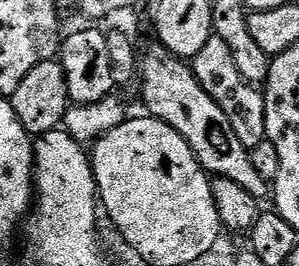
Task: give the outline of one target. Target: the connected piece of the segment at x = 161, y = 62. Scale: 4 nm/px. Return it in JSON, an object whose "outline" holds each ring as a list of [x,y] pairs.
{"outline":[[[159,41],[151,42],[144,48],[141,46],[138,51],[138,83],[140,81],[140,91],[144,94],[145,105],[148,106],[147,114],[153,119],[161,119],[166,125],[170,125],[170,129],[181,135],[205,171],[221,179],[234,181],[237,185],[242,185],[242,189],[246,189],[246,193],[250,193],[258,201],[263,200],[263,195],[267,191],[269,194],[269,184],[255,173],[249,152],[238,141],[238,137],[234,137],[230,121],[226,121],[226,113],[222,113],[222,109],[218,109],[218,105],[206,93],[206,89],[198,85],[191,66],[185,60],[176,58]]]}

